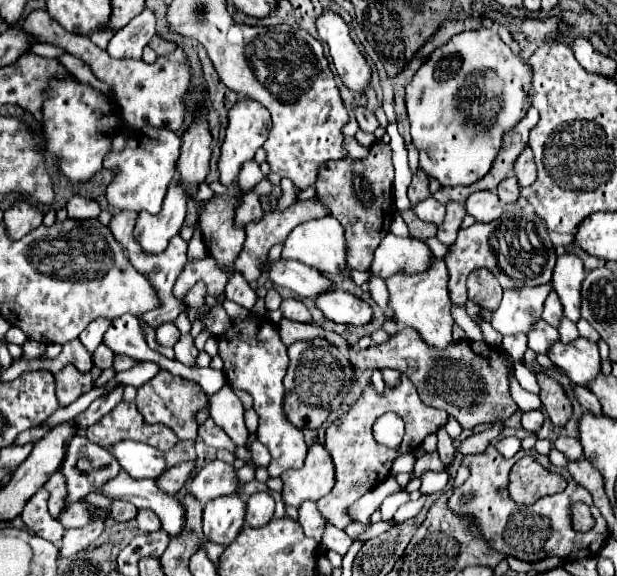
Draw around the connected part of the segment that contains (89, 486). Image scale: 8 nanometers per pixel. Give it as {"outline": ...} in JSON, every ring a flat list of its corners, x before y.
{"outline":[[75,435,71,439,71,443,67,445,67,453,65,453,65,459,59,467,59,473,63,473,65,481,67,481,67,497,65,497,65,507,63,511,67,511,67,507,75,501,81,501,83,497,87,497,89,493,97,493,107,481,115,479,121,471,121,465,119,461,103,447,91,443,85,435]]}

